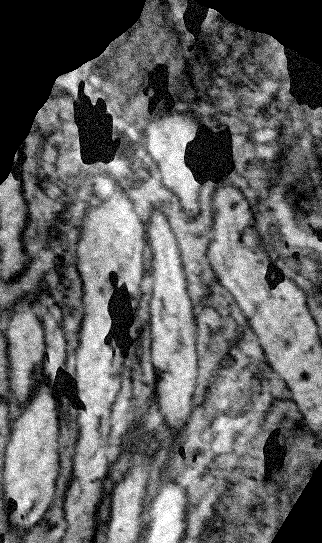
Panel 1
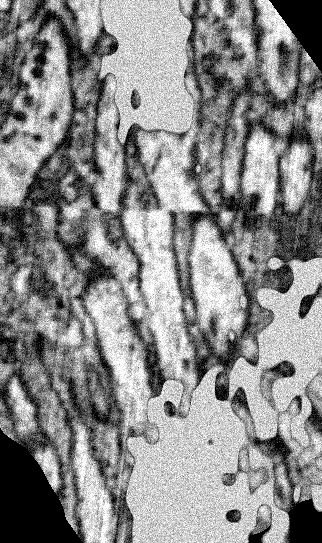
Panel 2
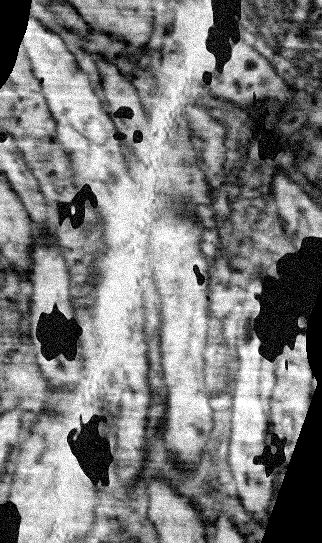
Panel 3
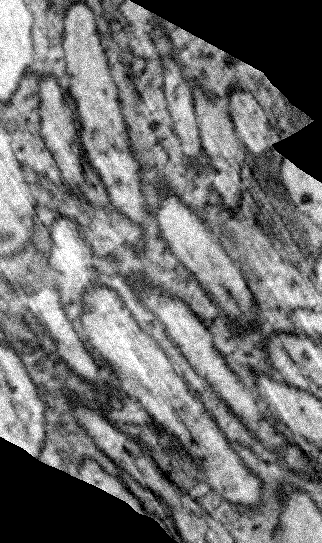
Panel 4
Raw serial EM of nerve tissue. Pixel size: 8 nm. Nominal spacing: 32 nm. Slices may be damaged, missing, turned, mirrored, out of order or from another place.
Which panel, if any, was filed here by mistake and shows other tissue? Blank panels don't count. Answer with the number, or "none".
none

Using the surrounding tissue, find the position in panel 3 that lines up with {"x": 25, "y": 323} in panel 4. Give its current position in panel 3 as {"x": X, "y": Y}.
{"x": 239, "y": 162}

